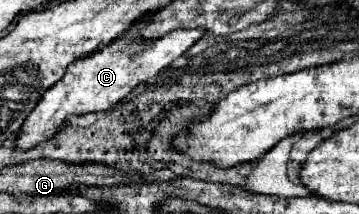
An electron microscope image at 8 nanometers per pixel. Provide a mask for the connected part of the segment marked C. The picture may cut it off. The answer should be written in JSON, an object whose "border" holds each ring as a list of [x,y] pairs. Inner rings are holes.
{"border":[[[178,29],[148,43],[146,41],[138,43],[136,39],[124,37],[112,41],[110,45],[106,45],[96,53],[90,53],[74,61],[72,65],[68,65],[64,77],[44,93],[44,99],[40,99],[40,103],[32,109],[32,113],[24,121],[24,127],[16,135],[16,149],[32,149],[42,141],[52,139],[52,135],[56,135],[56,131],[60,131],[74,115],[110,111],[116,103],[128,97],[134,87],[154,79],[176,57],[186,53],[202,35],[204,29],[182,29],[182,31]]]}

